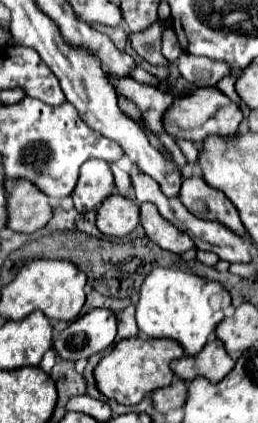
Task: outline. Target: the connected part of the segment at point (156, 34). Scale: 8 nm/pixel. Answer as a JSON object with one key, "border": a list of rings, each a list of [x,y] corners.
{"border":[[[154,23],[152,27],[148,27],[142,33],[130,33],[130,43],[132,49],[146,59],[152,65],[160,65],[166,67],[170,65],[170,61],[164,61],[164,55],[160,53],[160,45],[162,45],[162,27],[158,23]]]}

